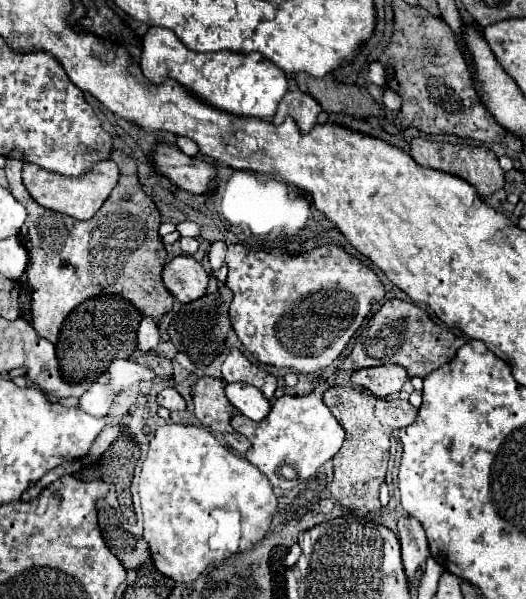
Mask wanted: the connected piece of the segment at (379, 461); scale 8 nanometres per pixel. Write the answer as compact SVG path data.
M333 386L323 396L325 404L345 428L347 436L341 450L333 458L333 484L331 494L343 508L363 508L369 512L381 510L379 504L379 484L385 480L391 434L397 428L412 424L418 409L408 400L393 398L383 400L369 392L359 392L351 386Z

